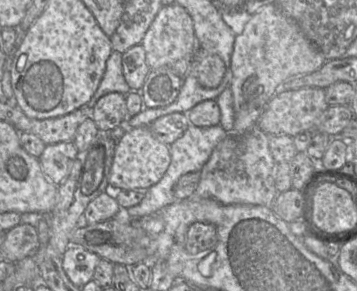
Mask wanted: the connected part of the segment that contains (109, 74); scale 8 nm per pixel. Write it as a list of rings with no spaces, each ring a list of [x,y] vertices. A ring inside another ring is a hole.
[[[113,50],[107,60],[101,83],[85,108],[91,112],[98,100],[108,93],[118,92],[127,95],[130,91],[133,90],[129,87],[123,75],[122,54]]]

